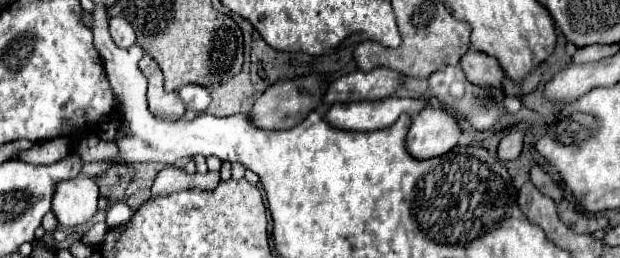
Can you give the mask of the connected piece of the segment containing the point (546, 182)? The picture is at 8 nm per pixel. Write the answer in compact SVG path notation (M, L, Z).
M532 166L530 170L530 182L544 194L554 198L556 202L562 200L562 188L558 184L554 184L554 180L540 168L540 166Z

